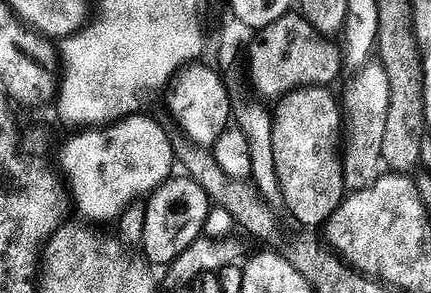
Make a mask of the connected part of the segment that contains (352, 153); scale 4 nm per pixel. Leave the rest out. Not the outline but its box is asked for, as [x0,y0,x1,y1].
[341,60,390,192]

